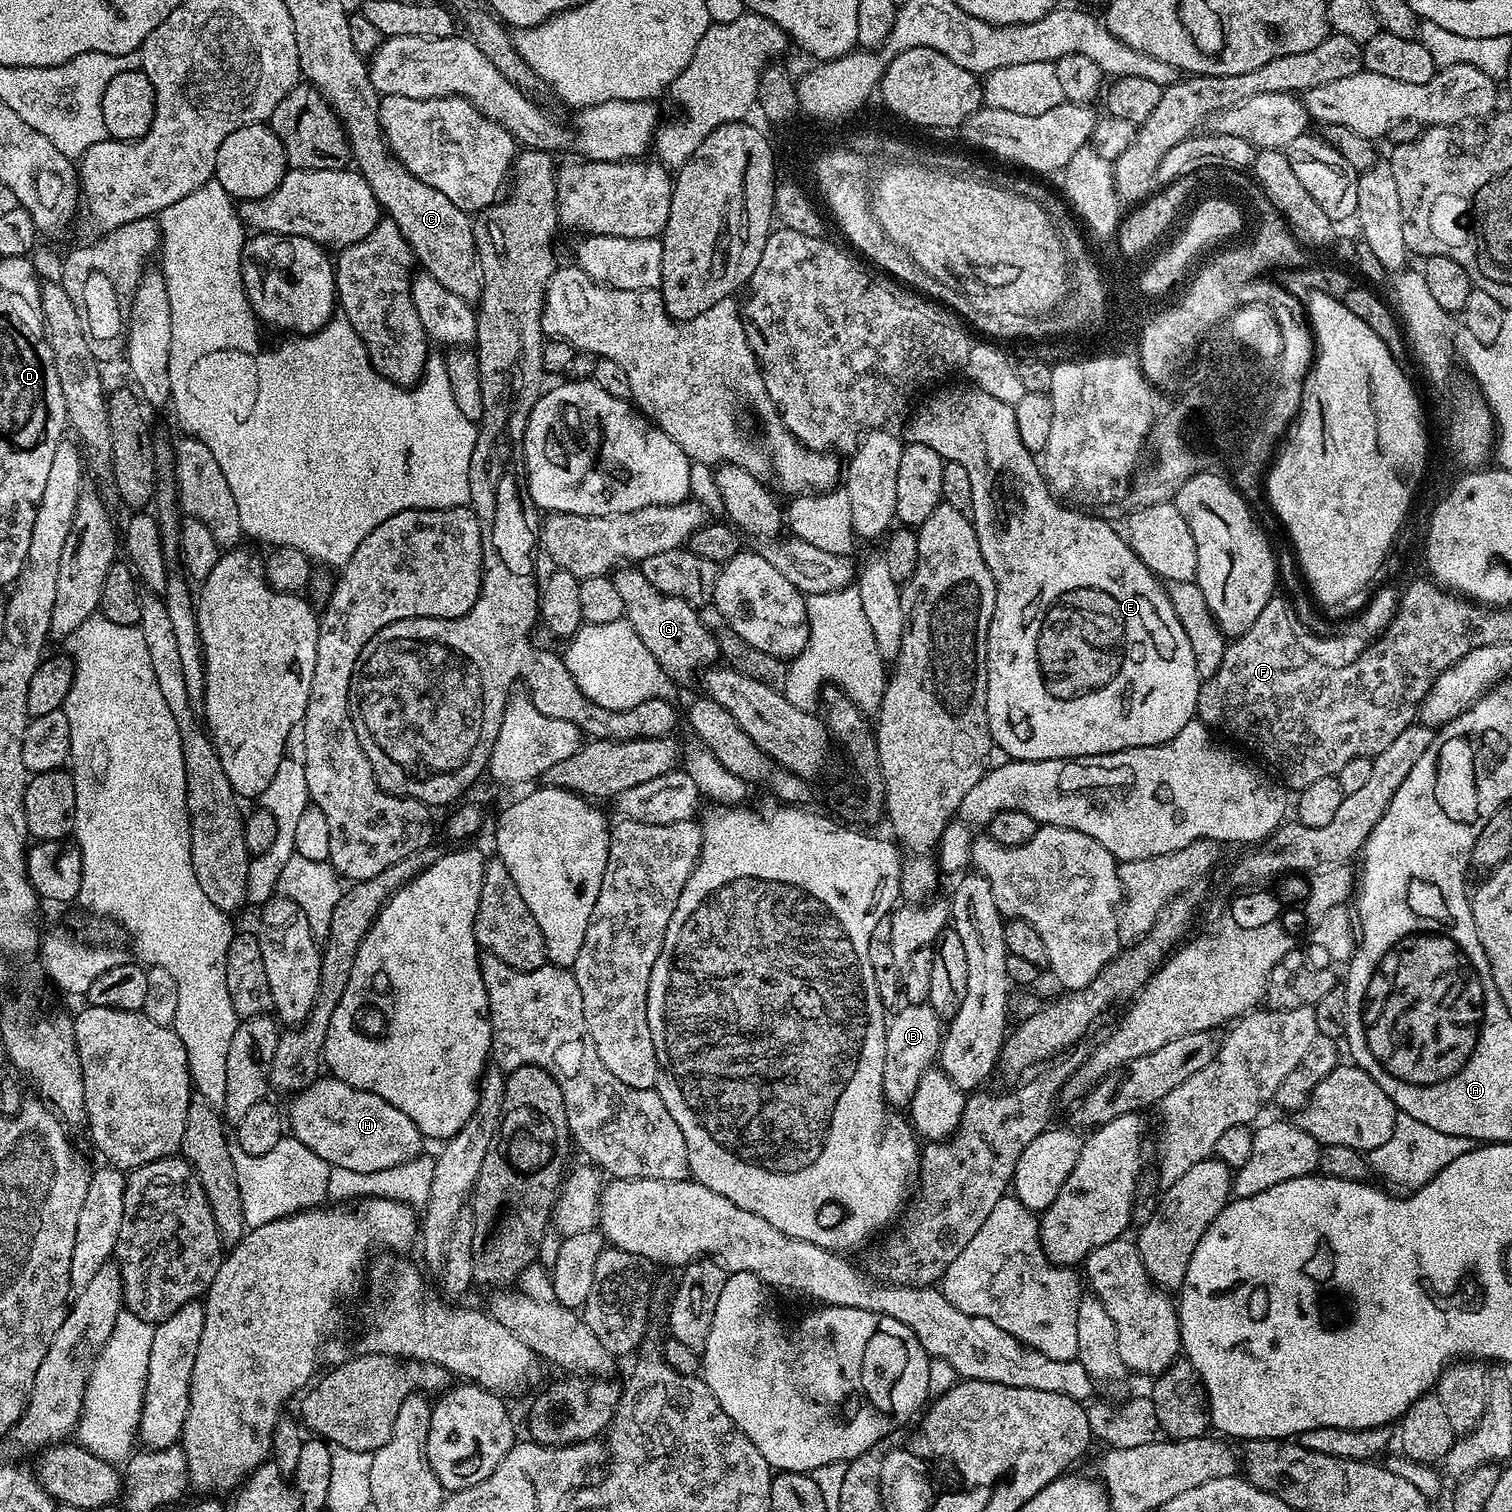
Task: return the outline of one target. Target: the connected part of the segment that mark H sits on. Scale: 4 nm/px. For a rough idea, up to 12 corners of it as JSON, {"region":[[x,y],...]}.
{"region":[[331,1074],[295,1093],[291,1135],[359,1172],[421,1155],[413,1120]]}

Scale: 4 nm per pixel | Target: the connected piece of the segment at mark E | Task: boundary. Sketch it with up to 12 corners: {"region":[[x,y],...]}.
{"region":[[1015,407],[902,431],[974,486],[1013,760],[1167,745],[1202,679],[1165,585],[1063,508]]}

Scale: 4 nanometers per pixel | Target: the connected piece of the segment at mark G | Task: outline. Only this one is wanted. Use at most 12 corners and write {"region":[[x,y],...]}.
{"region":[[639,567],[611,577],[628,624],[673,681],[717,663],[697,609]]}

